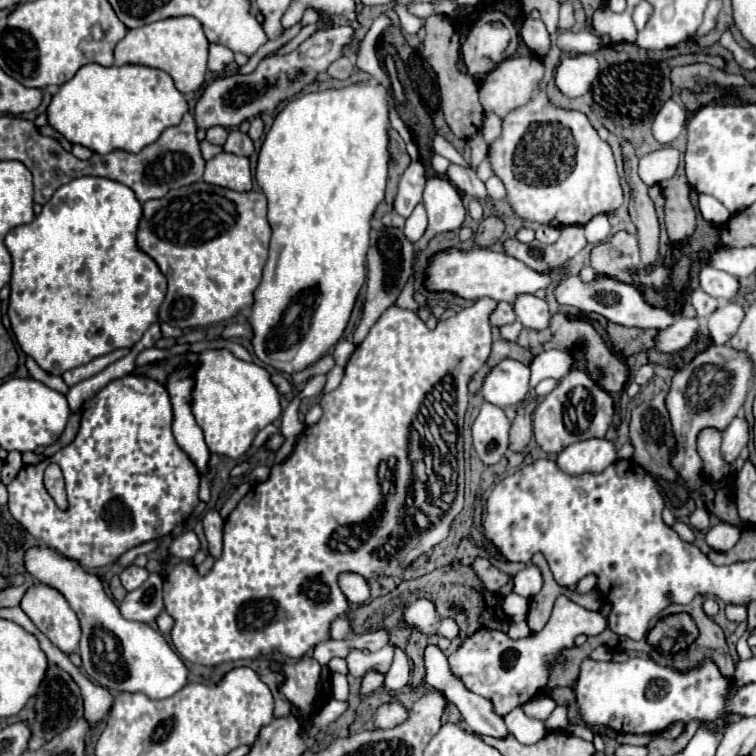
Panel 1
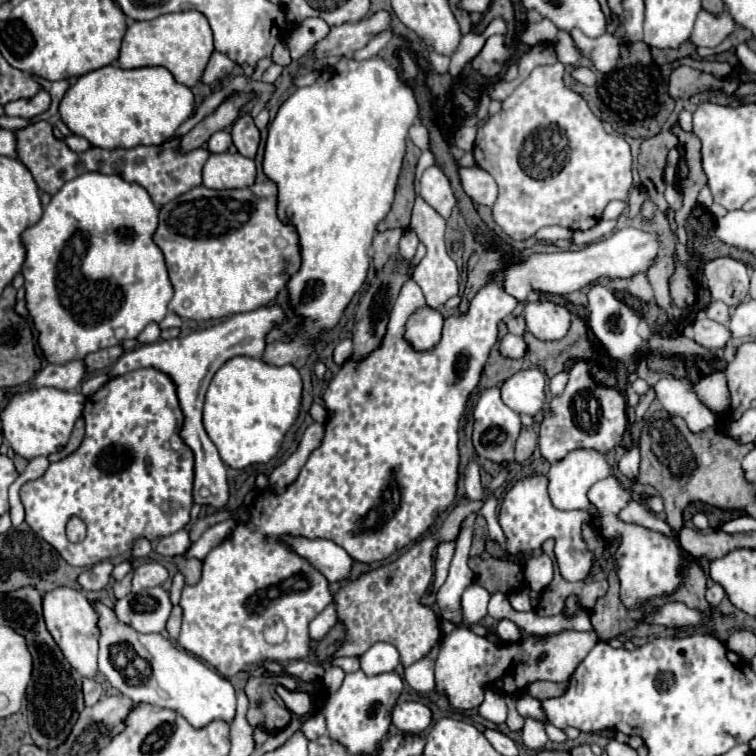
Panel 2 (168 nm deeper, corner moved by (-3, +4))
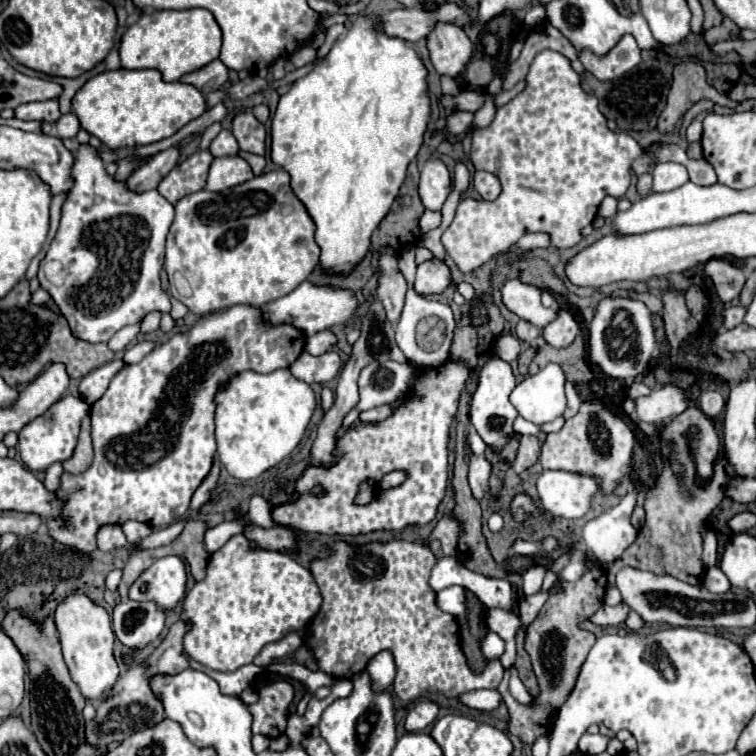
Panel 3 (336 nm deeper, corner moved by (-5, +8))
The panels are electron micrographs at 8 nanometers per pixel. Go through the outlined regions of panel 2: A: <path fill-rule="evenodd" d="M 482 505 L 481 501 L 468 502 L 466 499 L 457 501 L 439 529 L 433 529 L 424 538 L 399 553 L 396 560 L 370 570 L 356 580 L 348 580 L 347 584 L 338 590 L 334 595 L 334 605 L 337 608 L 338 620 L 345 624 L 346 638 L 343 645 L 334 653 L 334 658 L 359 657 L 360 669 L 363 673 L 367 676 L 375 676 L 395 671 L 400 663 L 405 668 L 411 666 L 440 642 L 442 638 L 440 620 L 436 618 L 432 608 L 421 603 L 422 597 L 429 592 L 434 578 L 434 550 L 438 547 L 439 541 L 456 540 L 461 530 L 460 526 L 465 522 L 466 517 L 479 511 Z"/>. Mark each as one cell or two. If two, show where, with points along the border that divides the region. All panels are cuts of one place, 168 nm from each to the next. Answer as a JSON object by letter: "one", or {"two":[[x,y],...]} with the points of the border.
{"A":{"two":[[359,657],[374,642],[383,641],[390,642],[396,648],[400,662]]}}

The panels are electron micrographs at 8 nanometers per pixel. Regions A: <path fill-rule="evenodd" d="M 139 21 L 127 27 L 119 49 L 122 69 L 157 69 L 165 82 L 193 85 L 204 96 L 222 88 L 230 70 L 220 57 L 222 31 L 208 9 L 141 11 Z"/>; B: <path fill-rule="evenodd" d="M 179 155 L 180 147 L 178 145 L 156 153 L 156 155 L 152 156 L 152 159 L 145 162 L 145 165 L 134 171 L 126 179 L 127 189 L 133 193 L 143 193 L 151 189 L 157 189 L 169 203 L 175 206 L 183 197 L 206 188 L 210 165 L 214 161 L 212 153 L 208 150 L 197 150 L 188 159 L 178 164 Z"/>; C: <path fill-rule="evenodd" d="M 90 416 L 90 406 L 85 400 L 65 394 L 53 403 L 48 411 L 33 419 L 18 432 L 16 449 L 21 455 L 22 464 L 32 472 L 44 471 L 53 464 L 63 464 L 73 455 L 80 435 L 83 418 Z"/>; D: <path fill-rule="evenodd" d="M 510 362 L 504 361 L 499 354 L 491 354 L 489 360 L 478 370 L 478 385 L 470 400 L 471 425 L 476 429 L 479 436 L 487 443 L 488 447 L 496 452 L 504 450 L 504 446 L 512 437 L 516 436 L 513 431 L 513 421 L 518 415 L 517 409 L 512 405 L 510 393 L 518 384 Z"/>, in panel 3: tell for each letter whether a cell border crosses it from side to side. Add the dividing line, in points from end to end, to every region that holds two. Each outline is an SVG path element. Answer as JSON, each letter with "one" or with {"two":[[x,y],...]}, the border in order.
{"A":{"two":[[217,59],[215,58],[195,70],[186,72],[177,79]]},"B":{"two":[[177,163],[158,183],[157,188]]},"C":"one","D":"one"}

